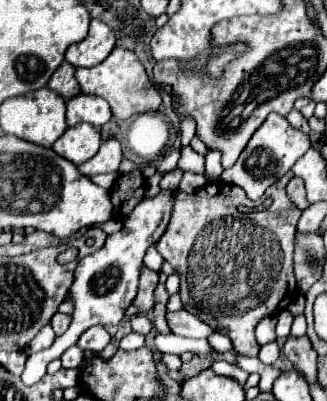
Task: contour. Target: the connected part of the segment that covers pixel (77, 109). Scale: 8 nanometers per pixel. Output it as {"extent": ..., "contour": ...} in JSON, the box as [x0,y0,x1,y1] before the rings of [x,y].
{"extent":[67,93,111,127],"contour":[[[79,93],[77,97],[67,101],[67,125],[73,127],[77,123],[91,123],[93,127],[101,127],[111,119],[109,103],[97,95]]]}

